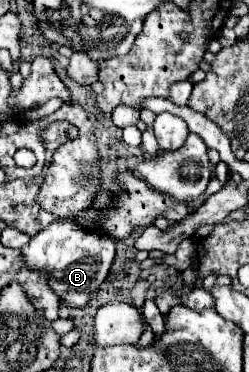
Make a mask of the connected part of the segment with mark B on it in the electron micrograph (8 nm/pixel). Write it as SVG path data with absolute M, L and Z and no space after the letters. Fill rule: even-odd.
M60 220L40 230L22 248L22 262L34 272L50 274L48 286L58 294L60 302L70 308L86 308L96 296L96 290L104 284L112 262L116 256L116 246L108 236L96 236L76 228L68 220Z

